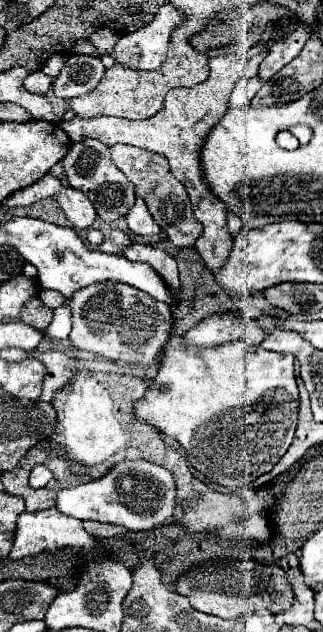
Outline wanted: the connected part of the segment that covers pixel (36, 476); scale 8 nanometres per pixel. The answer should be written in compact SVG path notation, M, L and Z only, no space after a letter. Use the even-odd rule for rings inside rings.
M35 466L31 470L31 476L29 476L29 486L33 486L33 488L45 488L51 478L53 478L53 474L51 474L51 470L47 466Z

